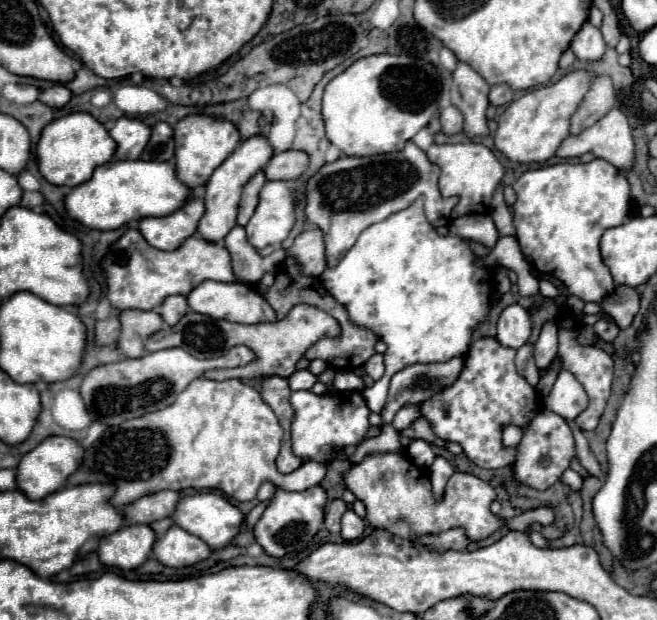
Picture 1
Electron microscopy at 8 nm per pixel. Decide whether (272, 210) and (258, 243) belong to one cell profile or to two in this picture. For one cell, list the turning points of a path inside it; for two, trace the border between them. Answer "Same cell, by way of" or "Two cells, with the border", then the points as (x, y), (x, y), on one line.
Same cell, by way of (261, 221)

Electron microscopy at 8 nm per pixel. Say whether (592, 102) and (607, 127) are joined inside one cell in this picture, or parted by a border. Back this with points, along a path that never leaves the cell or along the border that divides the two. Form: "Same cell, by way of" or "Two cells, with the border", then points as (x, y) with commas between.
Two cells, with the border (569, 133), (576, 135), (582, 132), (582, 130), (593, 126), (616, 106)

